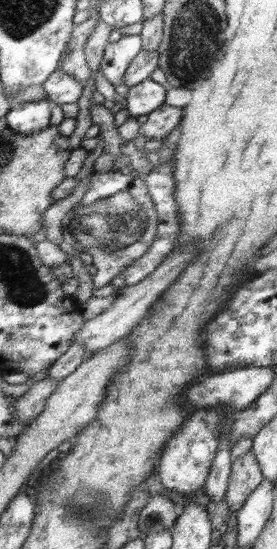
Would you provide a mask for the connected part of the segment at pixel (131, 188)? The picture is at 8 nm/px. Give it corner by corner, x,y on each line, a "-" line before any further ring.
95,171
88,177
83,199
63,218
62,236
75,249
91,255
93,266
97,267
97,274
92,277
96,290
109,285
127,266
139,261
155,239
157,228
158,215
143,176

